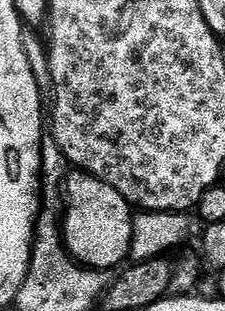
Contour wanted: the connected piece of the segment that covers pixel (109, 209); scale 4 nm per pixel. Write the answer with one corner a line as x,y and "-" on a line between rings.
82,170
68,171
65,177
67,209
61,212
63,244
80,264
100,270
115,270
131,255
133,208
113,186

